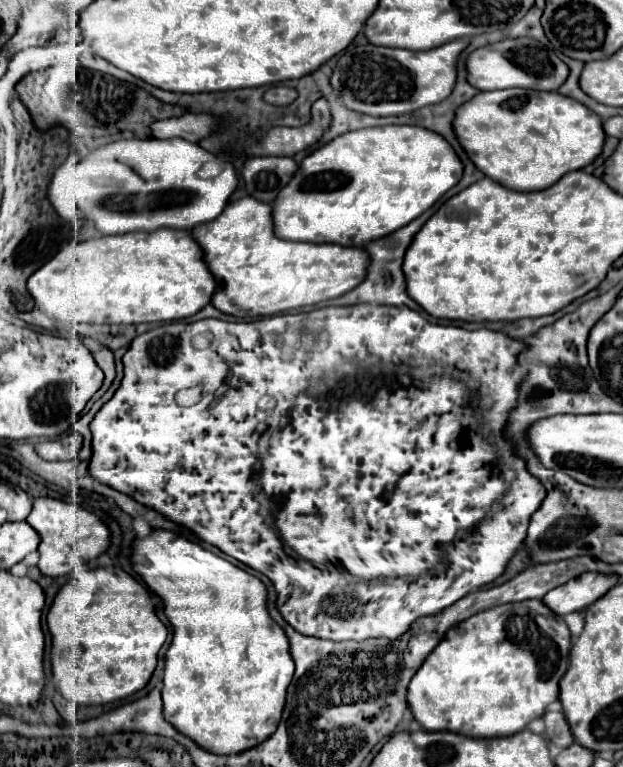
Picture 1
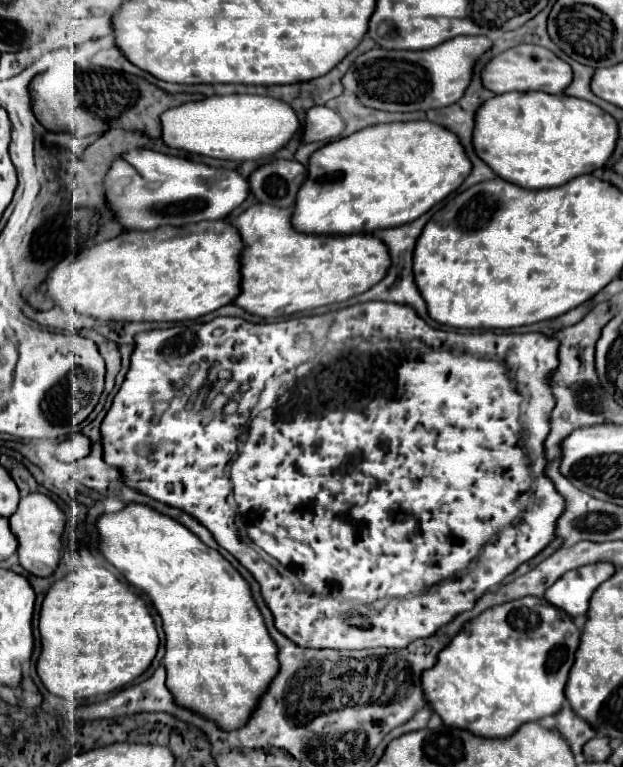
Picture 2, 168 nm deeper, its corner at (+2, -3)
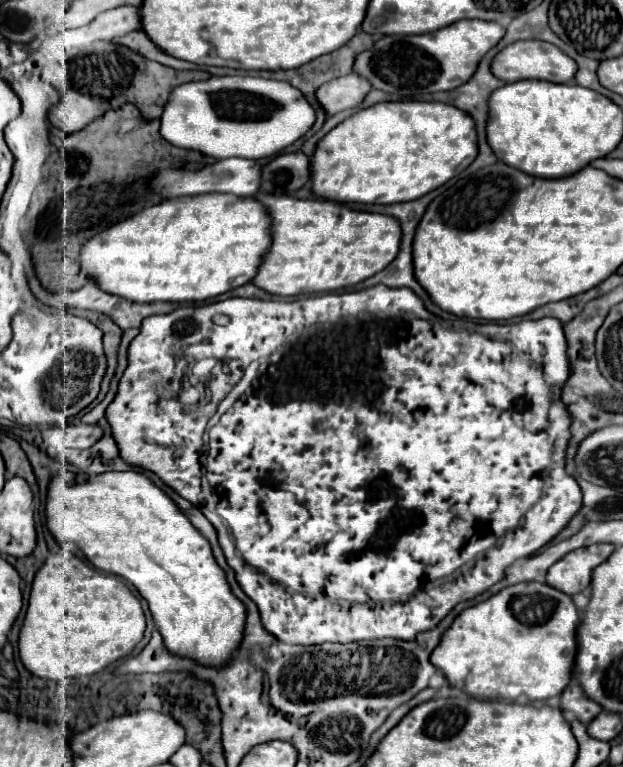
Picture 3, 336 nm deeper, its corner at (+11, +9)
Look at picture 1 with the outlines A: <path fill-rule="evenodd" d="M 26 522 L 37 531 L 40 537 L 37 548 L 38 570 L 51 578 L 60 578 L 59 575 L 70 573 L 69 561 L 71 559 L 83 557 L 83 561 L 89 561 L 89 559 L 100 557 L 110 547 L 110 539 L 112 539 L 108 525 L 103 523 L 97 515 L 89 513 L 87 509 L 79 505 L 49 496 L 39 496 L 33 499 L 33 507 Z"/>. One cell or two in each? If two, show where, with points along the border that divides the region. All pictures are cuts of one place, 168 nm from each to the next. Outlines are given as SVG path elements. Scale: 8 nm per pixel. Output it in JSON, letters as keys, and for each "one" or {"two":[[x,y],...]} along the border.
{"A":"one"}

